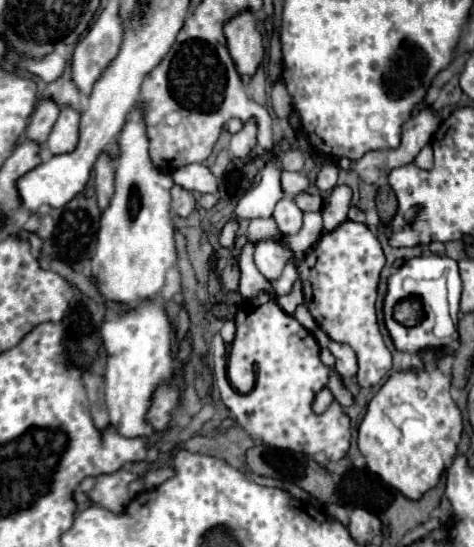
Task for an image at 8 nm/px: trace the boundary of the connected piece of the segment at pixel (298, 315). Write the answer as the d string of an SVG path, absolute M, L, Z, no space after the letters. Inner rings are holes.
M297 307L297 311L295 311L293 317L295 317L295 319L297 319L297 321L310 332L315 331L318 327L317 322L312 317L307 307Z

